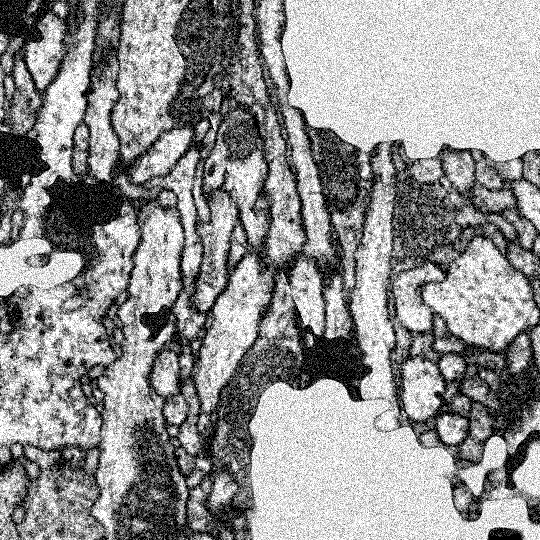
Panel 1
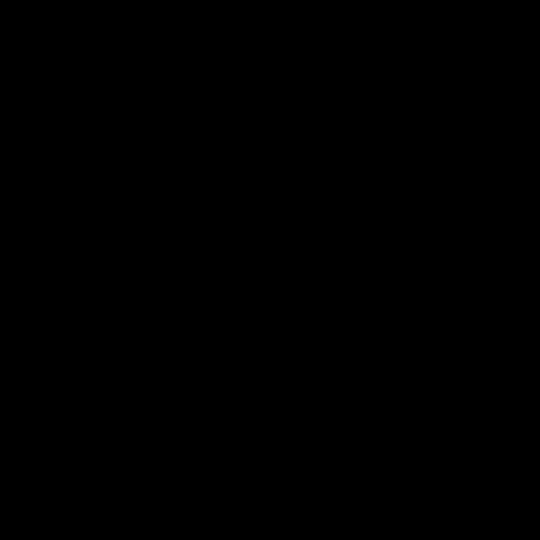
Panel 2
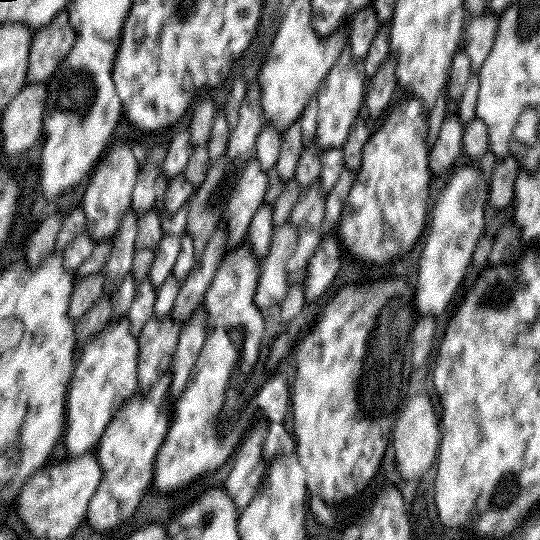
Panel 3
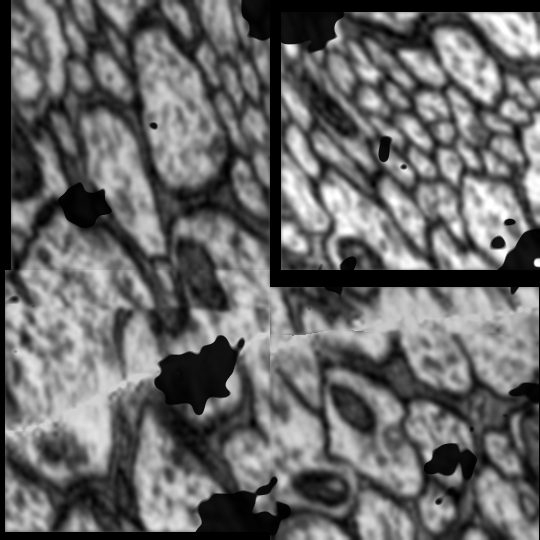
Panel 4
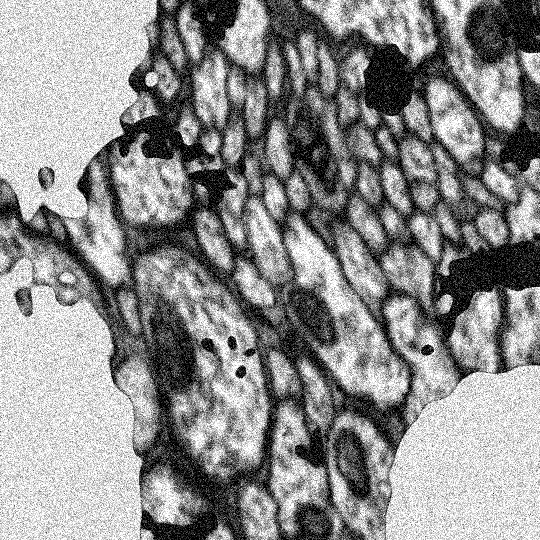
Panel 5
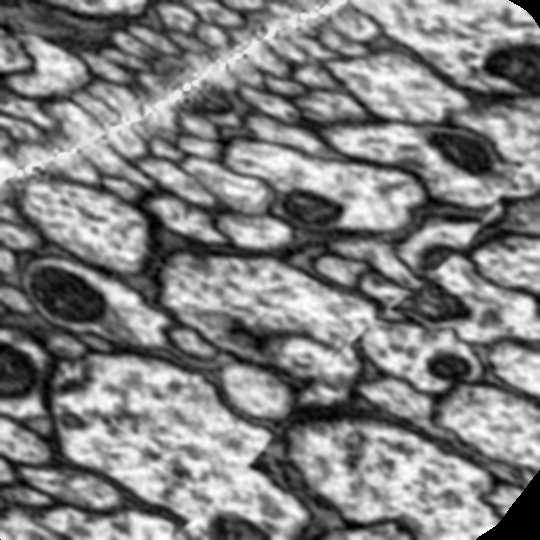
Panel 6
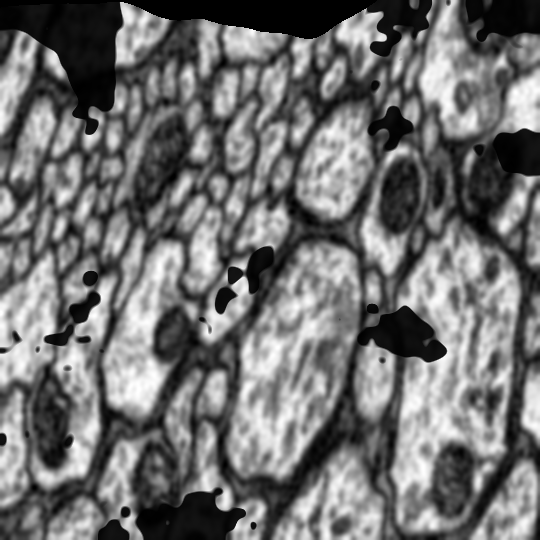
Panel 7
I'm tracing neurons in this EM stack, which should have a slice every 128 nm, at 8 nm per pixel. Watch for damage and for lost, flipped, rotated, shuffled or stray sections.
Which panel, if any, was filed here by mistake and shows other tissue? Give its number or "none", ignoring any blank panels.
1

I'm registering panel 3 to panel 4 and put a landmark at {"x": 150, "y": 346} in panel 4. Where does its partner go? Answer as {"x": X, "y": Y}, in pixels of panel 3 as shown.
{"x": 403, "y": 414}

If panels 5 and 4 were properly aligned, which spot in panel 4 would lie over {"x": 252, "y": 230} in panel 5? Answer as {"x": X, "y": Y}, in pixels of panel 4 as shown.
{"x": 285, "y": 173}

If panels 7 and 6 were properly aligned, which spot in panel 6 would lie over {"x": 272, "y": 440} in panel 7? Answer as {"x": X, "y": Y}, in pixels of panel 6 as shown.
{"x": 338, "y": 330}

